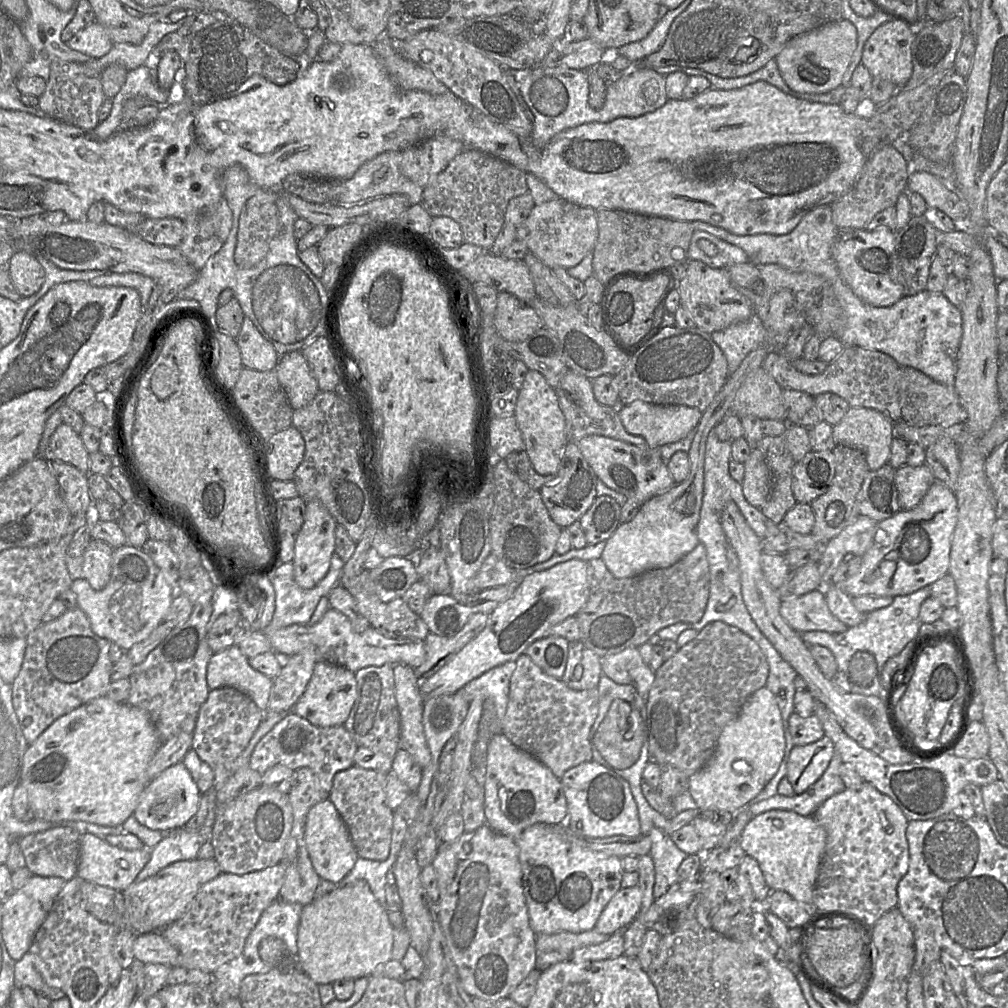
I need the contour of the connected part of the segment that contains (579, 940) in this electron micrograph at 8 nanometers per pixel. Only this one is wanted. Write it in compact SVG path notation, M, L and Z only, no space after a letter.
M596 929L579 933L561 931L552 934L538 934L536 949L538 953L550 951L572 953L581 947L600 944L608 940L610 936L598 932Z

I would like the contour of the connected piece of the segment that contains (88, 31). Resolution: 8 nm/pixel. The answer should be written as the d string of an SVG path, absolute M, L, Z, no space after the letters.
M96 21L78 31L65 44L90 58L100 58L106 55L113 46L104 27Z

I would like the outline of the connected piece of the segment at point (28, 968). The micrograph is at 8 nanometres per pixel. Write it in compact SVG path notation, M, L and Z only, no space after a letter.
M28 951L21 959L16 961L14 967L15 986L22 989L25 986L37 993L42 993L51 1001L67 996L62 990L48 986L40 973L35 969L33 955Z

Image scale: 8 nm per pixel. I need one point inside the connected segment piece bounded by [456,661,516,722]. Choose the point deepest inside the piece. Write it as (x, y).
(492, 686)

